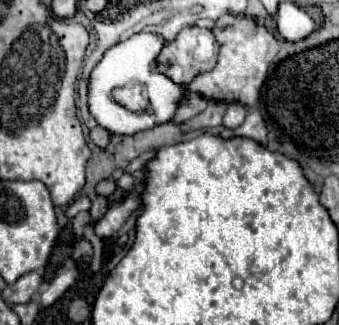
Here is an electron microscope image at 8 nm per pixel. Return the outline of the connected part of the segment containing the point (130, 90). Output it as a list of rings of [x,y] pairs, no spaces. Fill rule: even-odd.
[[[141,85],[115,89],[115,101],[119,101],[121,105],[127,105],[127,109],[135,109],[135,111],[147,109],[147,101],[141,95]]]

